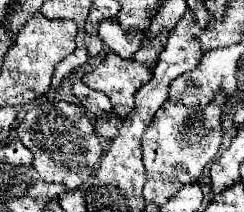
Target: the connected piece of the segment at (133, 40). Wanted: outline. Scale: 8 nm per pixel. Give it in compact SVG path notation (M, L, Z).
M102 21L98 25L98 33L100 39L106 43L106 47L120 55L122 59L132 59L134 53L138 51L138 47L142 47L142 43L148 41L148 37L138 37L136 33L126 33L116 21Z

